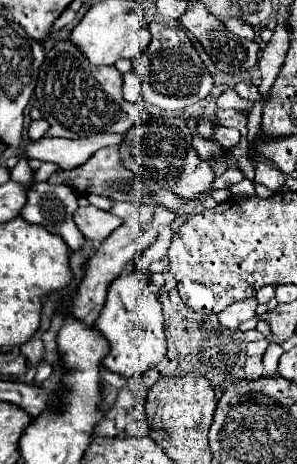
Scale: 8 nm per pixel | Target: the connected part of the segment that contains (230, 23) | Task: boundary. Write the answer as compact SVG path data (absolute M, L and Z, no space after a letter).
M224 19L222 23L224 23L224 25L228 27L228 31L232 31L234 35L244 37L244 39L254 39L254 29L252 29L252 25L244 23L242 19L240 19L240 21L238 21L238 19Z

